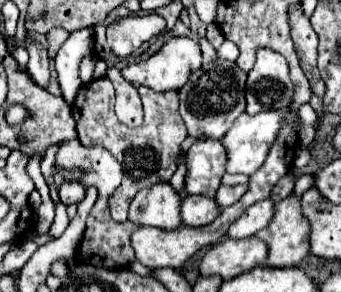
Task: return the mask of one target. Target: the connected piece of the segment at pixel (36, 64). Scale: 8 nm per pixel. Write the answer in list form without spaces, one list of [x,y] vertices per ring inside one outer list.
[[[29,39],[27,43],[29,51],[29,75],[39,87],[47,87],[49,83],[49,57],[43,43]]]

